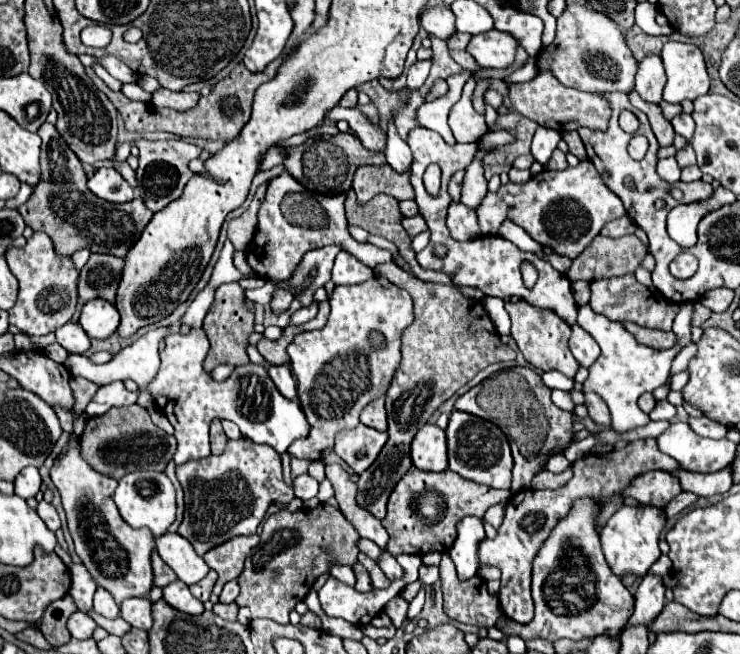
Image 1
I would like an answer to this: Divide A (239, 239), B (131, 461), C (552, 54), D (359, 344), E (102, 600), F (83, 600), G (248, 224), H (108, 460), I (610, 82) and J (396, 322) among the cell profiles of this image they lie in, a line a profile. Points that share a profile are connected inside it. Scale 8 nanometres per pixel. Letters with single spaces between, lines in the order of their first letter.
A G
B H
C I
D J
E
F

